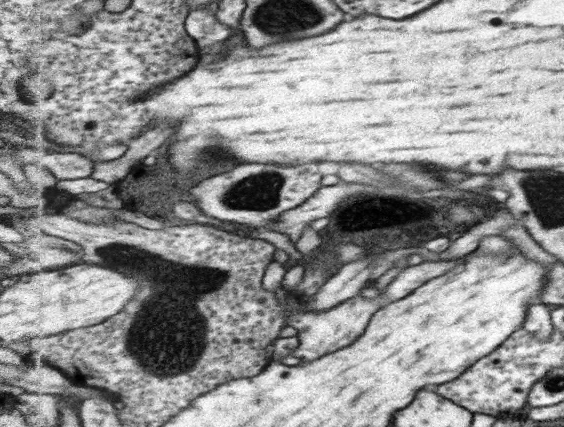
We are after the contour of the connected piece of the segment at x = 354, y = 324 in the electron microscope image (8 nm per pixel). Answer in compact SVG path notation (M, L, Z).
M383 294L374 298L364 298L357 295L338 304L336 307L321 312L302 312L284 304L284 309L287 309L287 326L298 331L299 345L289 356L283 357L282 362L292 367L299 366L306 362L311 363L346 346L353 345L366 332L371 318L383 306L383 302L385 302Z

